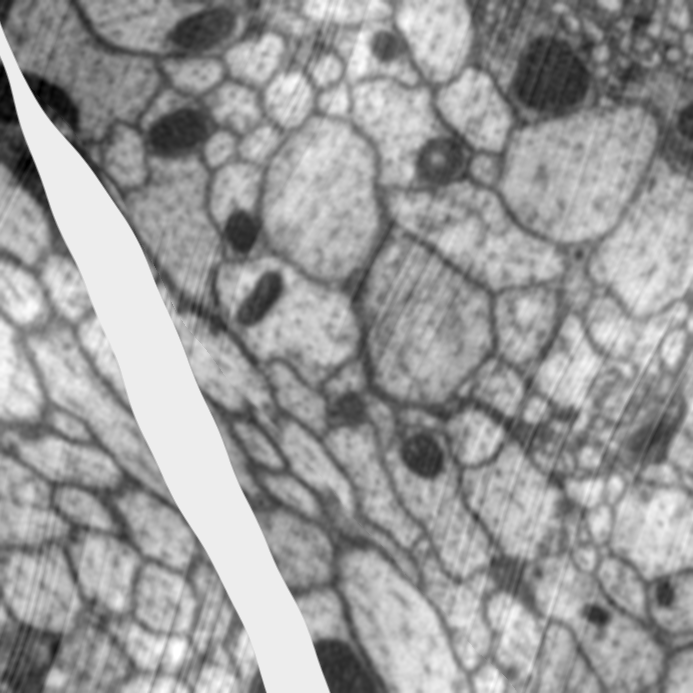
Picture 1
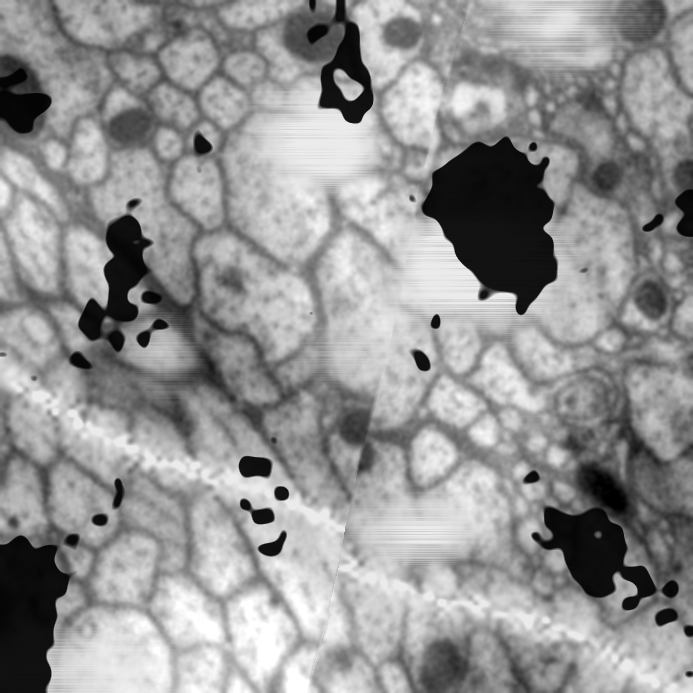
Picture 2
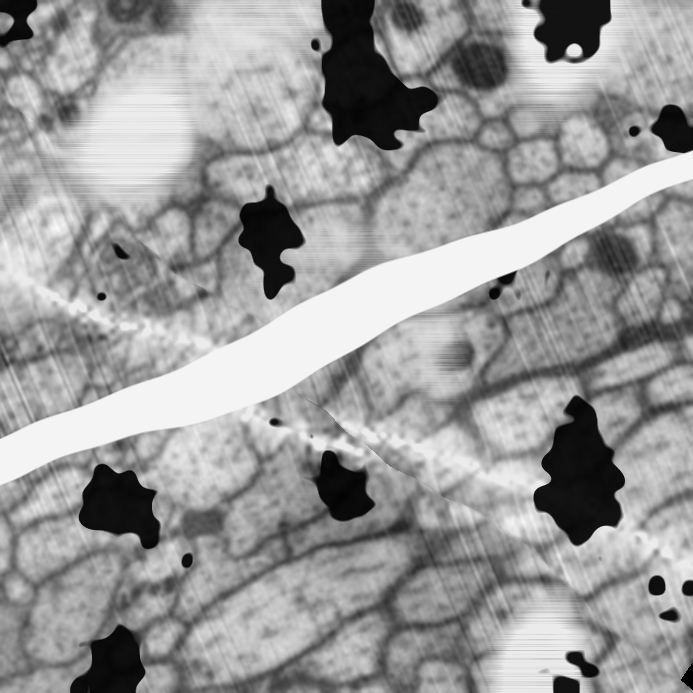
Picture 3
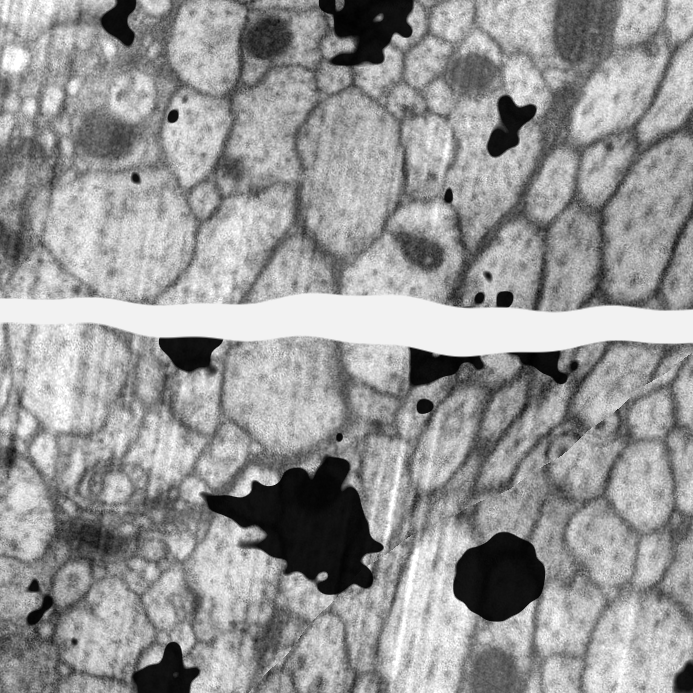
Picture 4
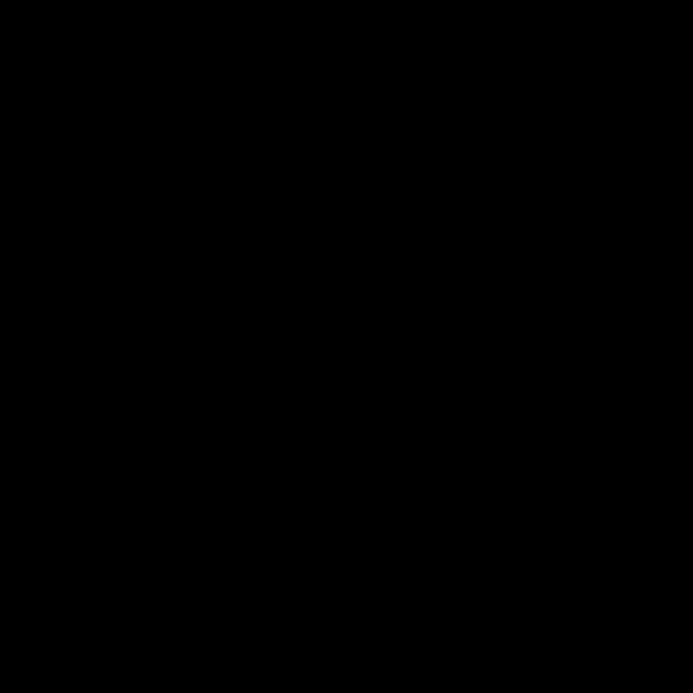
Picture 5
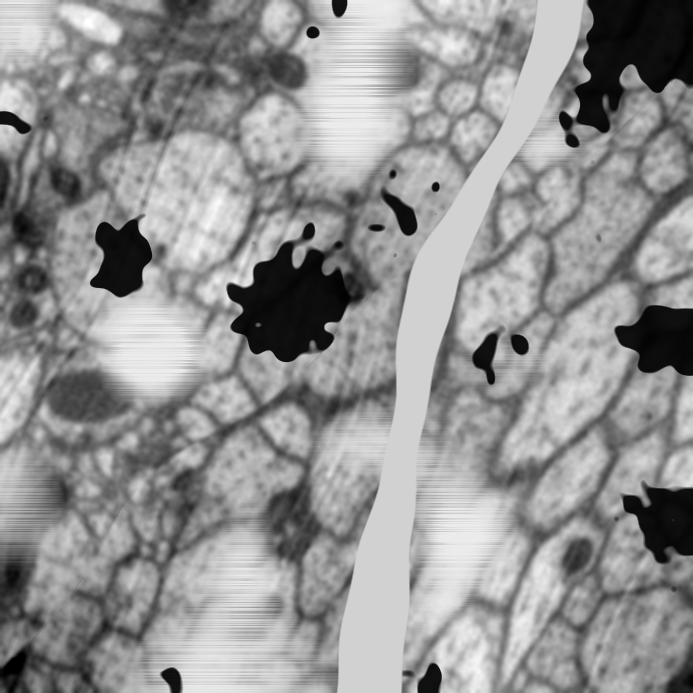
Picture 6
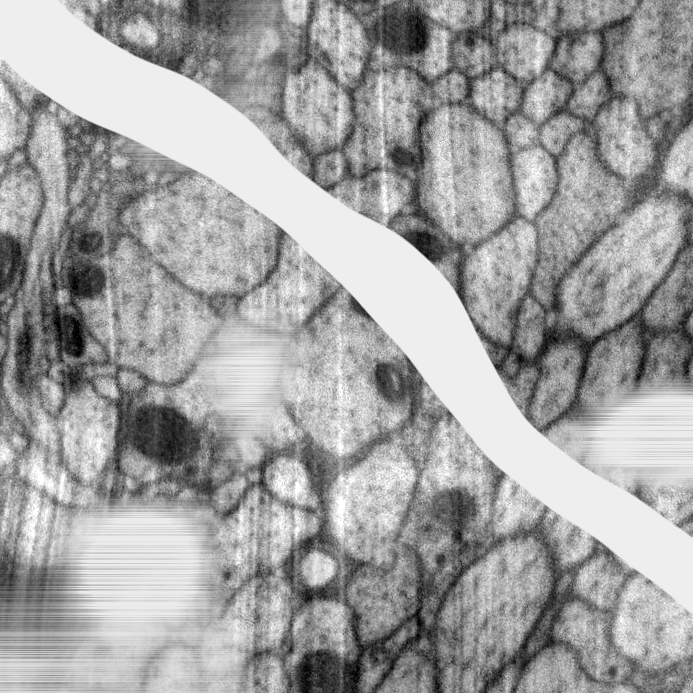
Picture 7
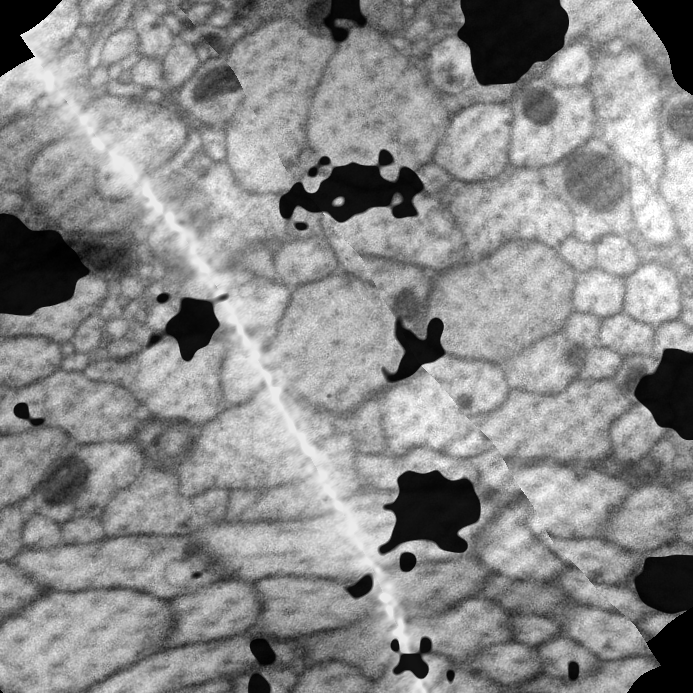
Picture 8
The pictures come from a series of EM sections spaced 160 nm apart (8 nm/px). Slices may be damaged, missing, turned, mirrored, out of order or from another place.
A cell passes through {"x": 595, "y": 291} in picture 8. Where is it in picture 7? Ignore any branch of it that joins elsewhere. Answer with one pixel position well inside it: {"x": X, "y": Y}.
{"x": 495, "y": 96}

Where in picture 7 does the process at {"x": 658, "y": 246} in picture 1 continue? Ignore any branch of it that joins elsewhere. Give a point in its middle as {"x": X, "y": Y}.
{"x": 147, "y": 323}

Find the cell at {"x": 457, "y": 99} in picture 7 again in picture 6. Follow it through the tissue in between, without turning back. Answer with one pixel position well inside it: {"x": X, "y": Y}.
{"x": 434, "y": 127}

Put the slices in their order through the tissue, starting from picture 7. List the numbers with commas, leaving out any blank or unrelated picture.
7, 6, 8, 2, 3, 4, 1

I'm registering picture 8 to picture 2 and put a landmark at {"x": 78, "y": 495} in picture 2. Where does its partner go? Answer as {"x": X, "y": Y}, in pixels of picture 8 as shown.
{"x": 399, "y": 681}

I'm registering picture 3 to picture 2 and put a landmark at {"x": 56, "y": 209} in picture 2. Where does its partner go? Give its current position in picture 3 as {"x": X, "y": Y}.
{"x": 645, "y": 364}

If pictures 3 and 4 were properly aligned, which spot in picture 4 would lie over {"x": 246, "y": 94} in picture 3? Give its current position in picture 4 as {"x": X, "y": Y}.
{"x": 139, "y": 243}

